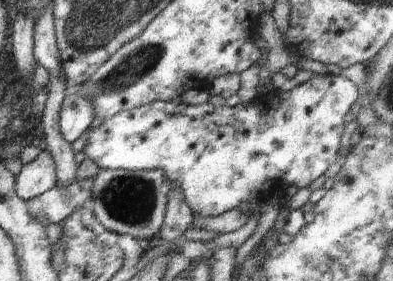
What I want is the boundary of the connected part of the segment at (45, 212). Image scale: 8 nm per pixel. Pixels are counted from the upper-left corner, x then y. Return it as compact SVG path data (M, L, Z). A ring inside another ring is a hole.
M93 178L75 180L64 188L53 188L28 202L29 213L44 227L61 223L92 198Z

